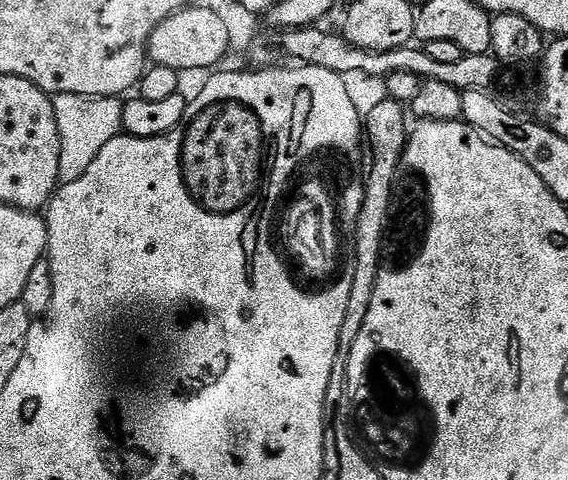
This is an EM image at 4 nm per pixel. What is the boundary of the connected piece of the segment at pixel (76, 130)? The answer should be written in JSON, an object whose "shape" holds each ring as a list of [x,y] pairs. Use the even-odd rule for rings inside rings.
{"shape":[[[57,94],[52,98],[54,120],[58,120],[58,140],[62,140],[62,152],[58,156],[58,176],[61,183],[73,182],[94,164],[94,156],[121,133],[124,124],[124,102],[120,98],[106,96],[82,96],[81,94]]]}

